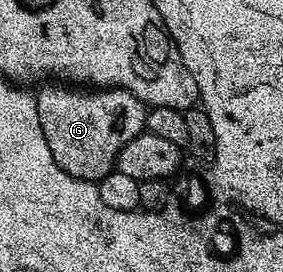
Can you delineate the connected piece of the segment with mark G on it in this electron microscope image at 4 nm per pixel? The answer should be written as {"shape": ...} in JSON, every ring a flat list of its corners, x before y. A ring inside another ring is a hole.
{"shape":[[44,83,35,90,38,123,46,135,52,162,66,175,93,183,116,169,116,160,126,143,145,132,148,109,125,89,73,87,68,83]]}

